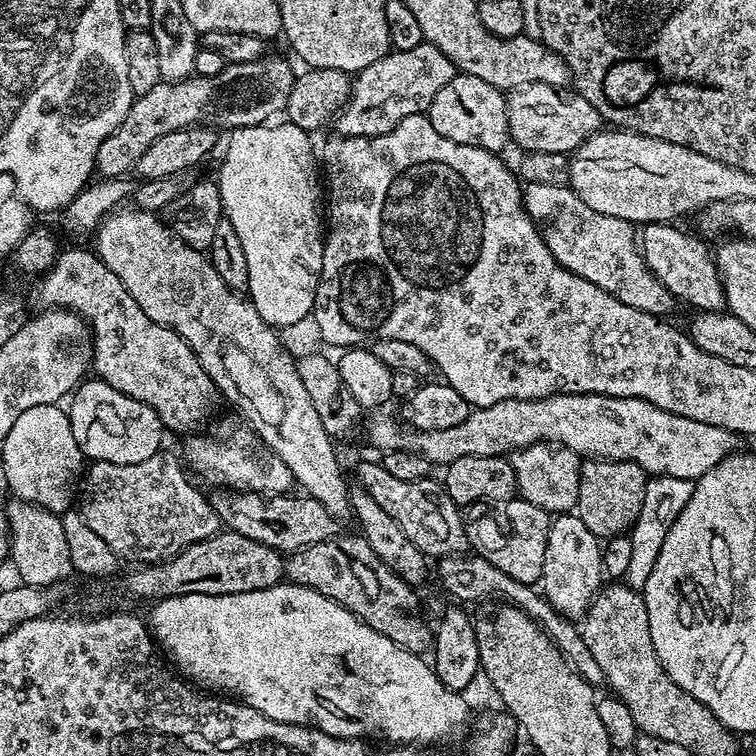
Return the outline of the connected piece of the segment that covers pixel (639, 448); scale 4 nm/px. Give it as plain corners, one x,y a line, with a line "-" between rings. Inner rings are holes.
558,394
537,400
494,402
494,406
472,408
466,422
461,422
459,426
450,426
447,430
420,432
417,428
409,428
399,419
396,420
374,421
368,428
369,442
380,448
381,453
410,450
414,454
422,454
422,458
429,460
433,466
447,466
458,458
470,455
504,456
518,448
546,443
574,450
581,458
634,462
642,466
642,470
652,478
669,476
675,480
695,482
702,474
706,474
706,470
714,470
718,462
733,455
742,443
737,433
710,426
706,422
694,422
694,418
682,418
682,414
670,414
670,410
662,410
642,398
618,398
602,394

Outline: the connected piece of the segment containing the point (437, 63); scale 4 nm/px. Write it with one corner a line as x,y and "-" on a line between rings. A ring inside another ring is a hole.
430,43
414,46
414,50
402,50
398,53
404,64
392,64
391,55
378,58
378,62
366,66
355,73
351,81
351,92
348,104
335,117
335,131
342,136
381,136
390,134
402,118
410,118
427,113
428,107
434,102
434,94
446,86
458,75
458,69
438,46

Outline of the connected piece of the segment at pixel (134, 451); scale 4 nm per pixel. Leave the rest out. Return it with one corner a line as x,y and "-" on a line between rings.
85,379
80,387
71,393
71,400
72,405
67,405
66,408
70,426
73,428
75,441
81,447
81,454
89,461
101,460
115,464
133,464
134,462
146,462
146,458
161,451
163,444
160,443
163,442
164,436
166,437
166,429
158,418
158,414
154,414
154,410
150,410
150,406
114,390
114,386
110,386
105,380

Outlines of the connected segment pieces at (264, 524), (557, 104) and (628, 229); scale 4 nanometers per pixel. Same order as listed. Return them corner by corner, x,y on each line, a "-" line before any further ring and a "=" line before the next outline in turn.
233,491
232,496
211,497
212,509
218,514
221,525
227,531
237,532
246,538
254,538
254,542
262,542
262,546
270,546
274,551
281,554
301,552
306,546
314,546
318,542
326,542
333,539
338,532
338,522
314,497
307,494
285,494
282,496
263,496
260,492
=
527,84
521,88
509,91
506,99
508,102
508,135
513,145
517,144
524,152
563,152
571,154
579,148
582,142
586,142
595,132
601,131
602,121
598,110
586,102
579,94
572,94
567,100
565,93
558,88
551,88
545,84
=
527,185
523,189
524,209
540,231
550,254
566,270
594,282
606,294
614,294
618,302
634,306
646,314
661,318
671,317
671,312
678,308
676,297
670,290
654,278
650,266
646,266
644,255
640,253
638,232
629,220
610,218
610,214
598,214
590,210
582,198
568,186

